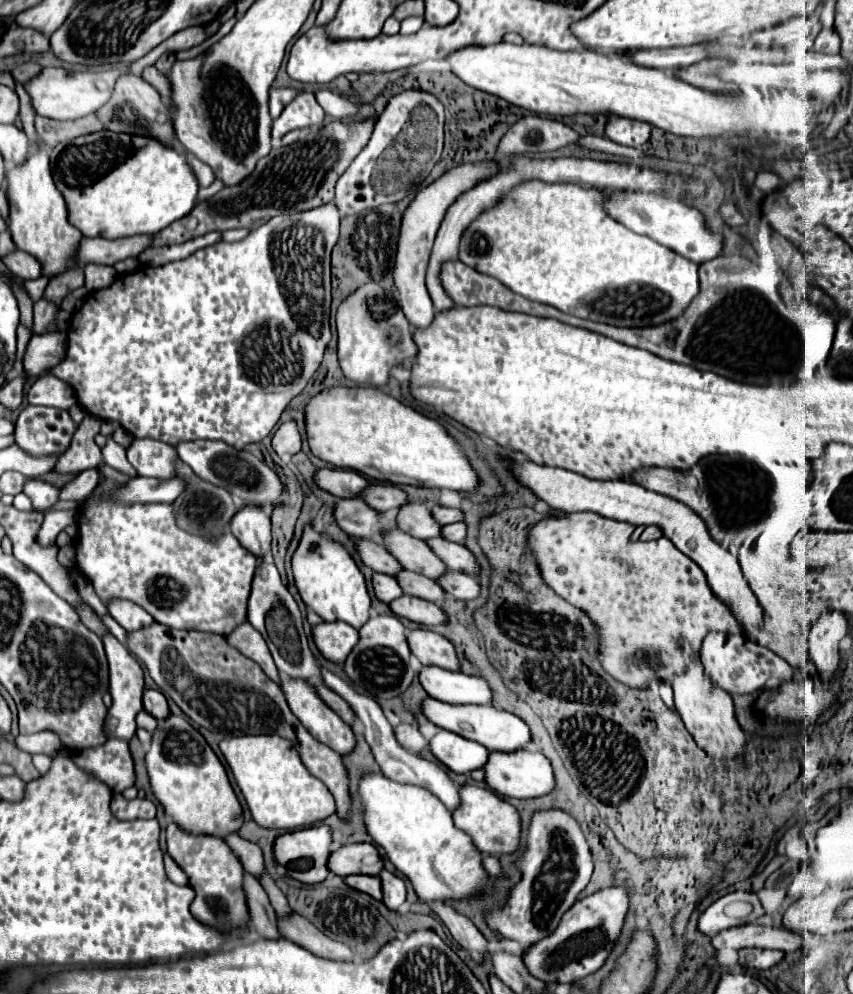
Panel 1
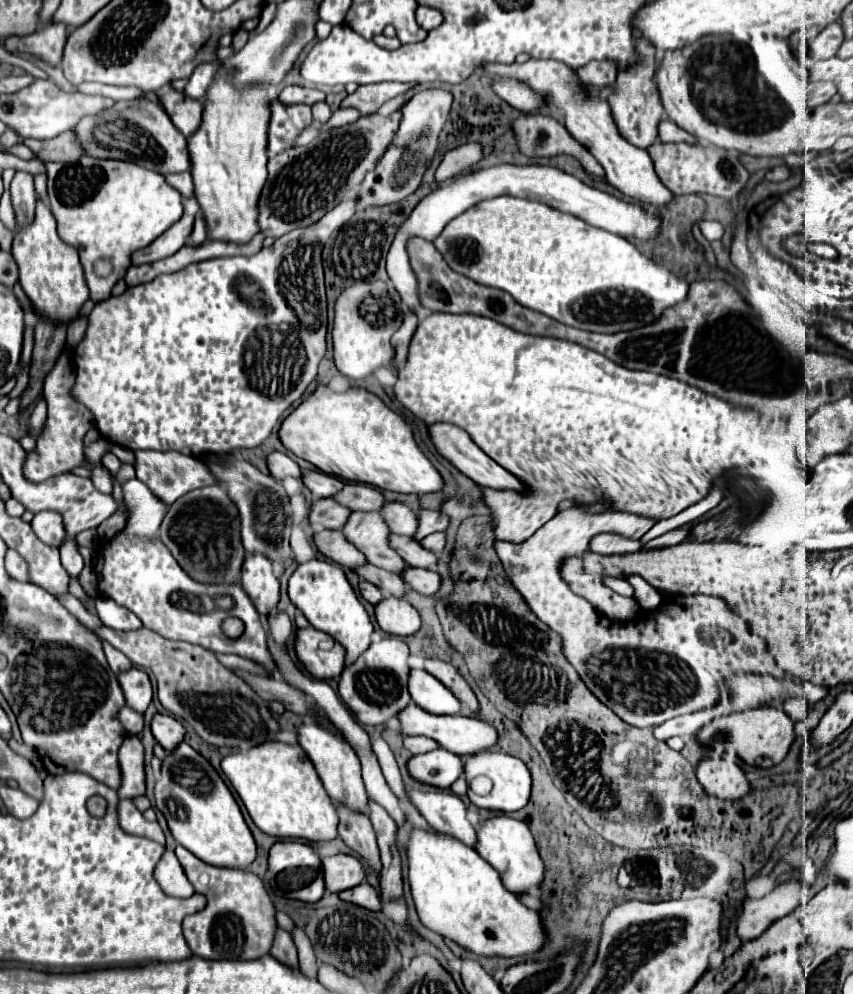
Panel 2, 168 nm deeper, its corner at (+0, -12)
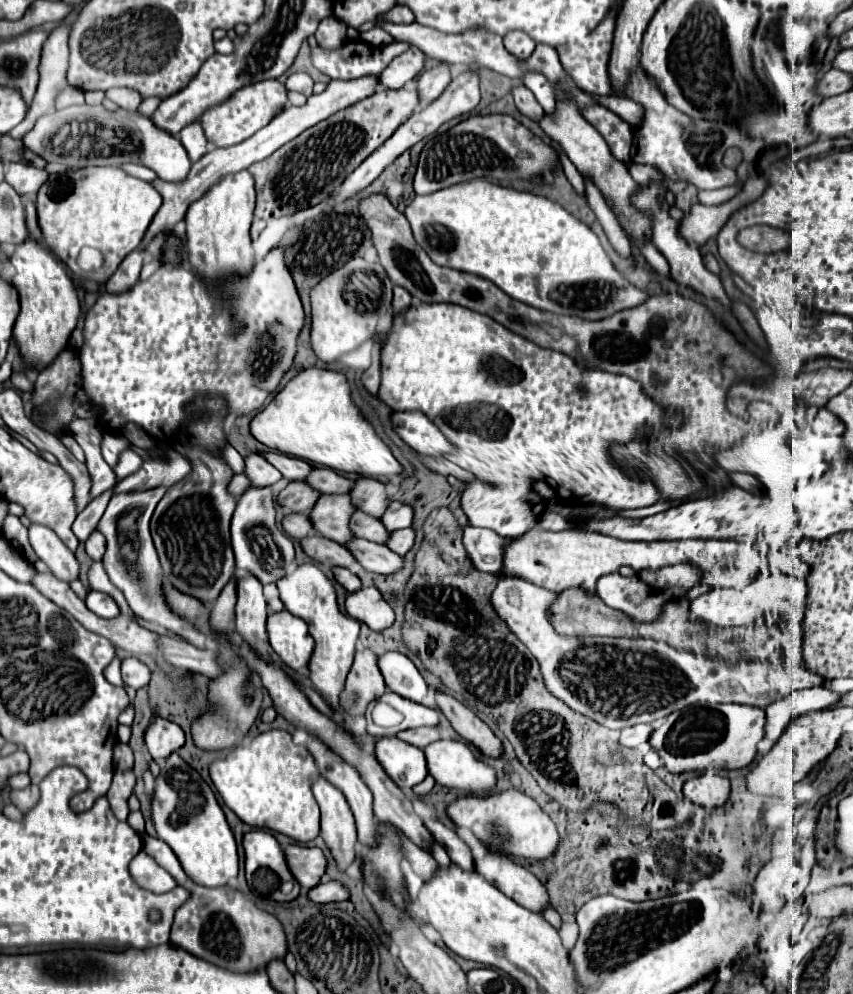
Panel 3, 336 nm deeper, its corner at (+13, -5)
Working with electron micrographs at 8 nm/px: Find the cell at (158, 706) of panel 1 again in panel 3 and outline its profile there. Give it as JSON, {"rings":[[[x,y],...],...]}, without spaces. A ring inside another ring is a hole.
{"rings":[[[156,717],[146,729],[144,739],[146,739],[146,747],[152,759],[160,763],[184,745],[184,731],[176,723]]]}

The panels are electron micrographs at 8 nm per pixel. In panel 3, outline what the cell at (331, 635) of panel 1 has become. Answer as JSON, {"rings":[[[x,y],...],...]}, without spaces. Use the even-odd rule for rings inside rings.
{"rings":[[[288,611],[268,615],[268,637],[276,655],[294,671],[308,667],[314,639],[308,635],[308,625]]]}

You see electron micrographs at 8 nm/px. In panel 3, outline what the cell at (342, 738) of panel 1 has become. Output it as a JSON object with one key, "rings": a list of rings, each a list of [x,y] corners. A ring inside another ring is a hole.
{"rings":[[[324,777],[312,785],[312,791],[320,805],[320,837],[330,849],[338,869],[346,871],[354,863],[358,851],[354,815],[342,793]]]}

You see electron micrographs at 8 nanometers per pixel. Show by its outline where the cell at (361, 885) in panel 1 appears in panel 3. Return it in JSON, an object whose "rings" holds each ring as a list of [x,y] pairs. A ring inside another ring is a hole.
{"rings":[[[328,881],[328,883],[320,883],[316,887],[312,887],[308,891],[308,899],[312,903],[336,903],[336,901],[344,901],[348,899],[348,891],[346,887],[342,887],[336,881]]]}

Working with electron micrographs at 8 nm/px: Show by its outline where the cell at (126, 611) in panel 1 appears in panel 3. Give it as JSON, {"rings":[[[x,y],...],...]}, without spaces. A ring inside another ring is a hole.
{"rings":[[[90,591],[88,597],[86,597],[86,607],[96,613],[98,617],[104,617],[104,619],[114,619],[118,617],[120,609],[116,605],[116,601],[106,595],[106,593],[100,593],[100,591]]]}

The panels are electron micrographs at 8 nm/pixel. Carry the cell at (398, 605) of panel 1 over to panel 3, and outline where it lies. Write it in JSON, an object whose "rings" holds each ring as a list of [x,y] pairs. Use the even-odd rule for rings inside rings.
{"rings":[[[362,587],[354,593],[348,593],[346,613],[366,623],[372,631],[384,631],[394,623],[394,611],[382,599],[376,587]]]}

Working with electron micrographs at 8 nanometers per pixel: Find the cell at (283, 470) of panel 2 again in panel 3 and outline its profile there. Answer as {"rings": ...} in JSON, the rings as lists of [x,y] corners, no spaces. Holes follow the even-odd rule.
{"rings":[[[248,455],[246,457],[246,467],[244,467],[244,475],[250,479],[250,483],[254,487],[270,487],[276,481],[282,479],[282,473],[278,473],[278,469],[274,469],[264,457],[260,455]]]}

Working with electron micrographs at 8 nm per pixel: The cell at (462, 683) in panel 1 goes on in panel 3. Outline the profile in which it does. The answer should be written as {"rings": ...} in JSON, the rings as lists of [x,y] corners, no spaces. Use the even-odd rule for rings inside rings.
{"rings":[[[388,651],[378,655],[378,669],[386,681],[386,687],[410,701],[420,703],[426,693],[426,681],[422,679],[420,671],[414,667],[414,663],[396,651]]]}

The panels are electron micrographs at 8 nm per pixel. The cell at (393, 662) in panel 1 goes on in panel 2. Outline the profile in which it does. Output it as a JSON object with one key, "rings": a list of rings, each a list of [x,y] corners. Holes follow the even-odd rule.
{"rings":[[[395,636],[381,638],[373,642],[351,666],[341,672],[339,678],[339,696],[345,706],[357,716],[365,726],[385,724],[387,718],[399,714],[403,708],[413,704],[407,682],[409,682],[409,646]]]}

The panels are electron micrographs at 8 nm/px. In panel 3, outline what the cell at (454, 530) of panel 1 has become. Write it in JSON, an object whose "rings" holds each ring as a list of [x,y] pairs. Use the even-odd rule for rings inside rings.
{"rings":[[[408,527],[408,529],[398,529],[398,531],[392,531],[388,541],[386,541],[386,547],[394,553],[398,553],[400,557],[404,557],[414,545],[414,531]]]}

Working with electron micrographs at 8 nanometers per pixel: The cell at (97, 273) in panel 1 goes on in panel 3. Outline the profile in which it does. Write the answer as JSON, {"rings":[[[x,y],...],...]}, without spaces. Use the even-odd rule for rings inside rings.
{"rings":[[[84,167],[66,175],[52,175],[40,187],[36,199],[38,223],[46,245],[78,275],[84,275],[76,263],[80,249],[96,247],[102,251],[102,269],[84,275],[102,283],[106,283],[122,259],[140,245],[160,205],[162,197],[150,183],[126,175],[120,167]]]}

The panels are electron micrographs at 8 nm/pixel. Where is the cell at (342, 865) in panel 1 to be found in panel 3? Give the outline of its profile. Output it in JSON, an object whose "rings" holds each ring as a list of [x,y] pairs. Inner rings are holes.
{"rings":[[[288,845],[284,849],[284,855],[286,855],[286,863],[288,863],[290,873],[294,873],[294,879],[304,889],[312,889],[314,885],[318,885],[320,877],[326,871],[326,859],[320,849]]]}

